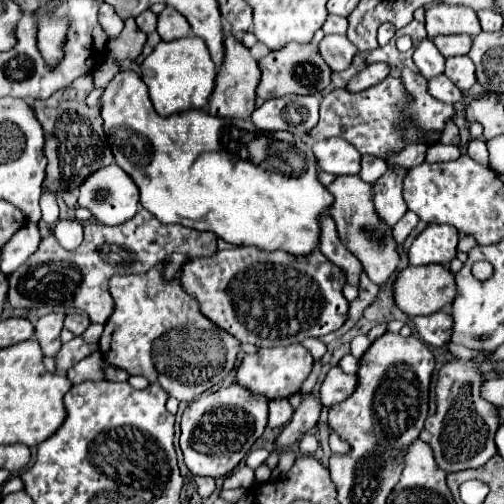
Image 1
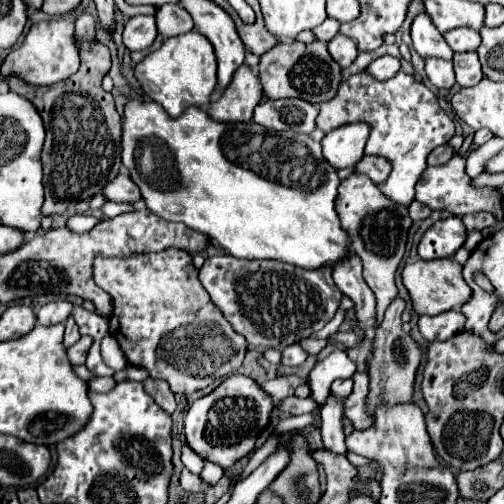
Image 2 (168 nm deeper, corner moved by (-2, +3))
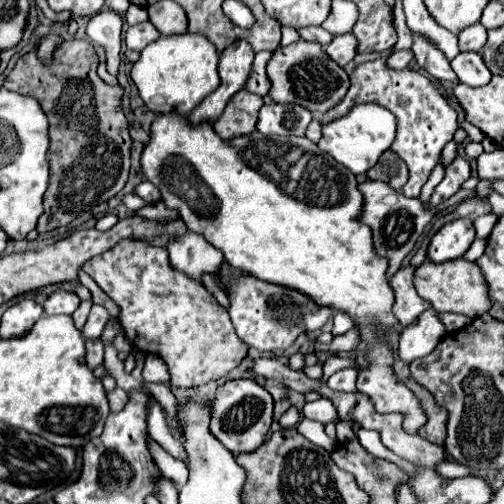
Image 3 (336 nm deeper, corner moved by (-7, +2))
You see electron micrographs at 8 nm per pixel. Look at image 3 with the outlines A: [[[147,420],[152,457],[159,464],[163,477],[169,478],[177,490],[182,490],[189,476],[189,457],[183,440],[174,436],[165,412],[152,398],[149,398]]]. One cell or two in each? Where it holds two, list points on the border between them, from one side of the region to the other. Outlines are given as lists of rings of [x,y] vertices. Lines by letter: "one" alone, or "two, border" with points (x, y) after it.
A: two, border (149, 438), (151, 437), (155, 440), (169, 454), (180, 460), (187, 467)

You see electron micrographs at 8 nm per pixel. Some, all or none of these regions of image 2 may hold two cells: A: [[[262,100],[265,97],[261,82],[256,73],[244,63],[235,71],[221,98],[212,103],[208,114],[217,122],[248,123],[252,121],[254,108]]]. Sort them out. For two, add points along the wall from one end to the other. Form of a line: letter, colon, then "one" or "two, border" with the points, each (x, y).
A: one

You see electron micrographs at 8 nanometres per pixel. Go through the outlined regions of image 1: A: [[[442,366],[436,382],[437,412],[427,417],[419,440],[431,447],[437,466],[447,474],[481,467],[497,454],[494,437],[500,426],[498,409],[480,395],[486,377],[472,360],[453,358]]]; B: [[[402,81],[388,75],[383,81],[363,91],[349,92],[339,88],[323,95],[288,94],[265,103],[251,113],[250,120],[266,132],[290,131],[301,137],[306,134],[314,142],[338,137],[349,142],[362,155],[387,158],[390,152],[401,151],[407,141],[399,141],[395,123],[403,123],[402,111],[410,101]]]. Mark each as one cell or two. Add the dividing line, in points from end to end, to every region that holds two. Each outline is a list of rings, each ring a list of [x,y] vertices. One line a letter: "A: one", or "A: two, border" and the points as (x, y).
A: one
B: two, border (321, 95), (319, 98), (317, 122), (306, 134)

